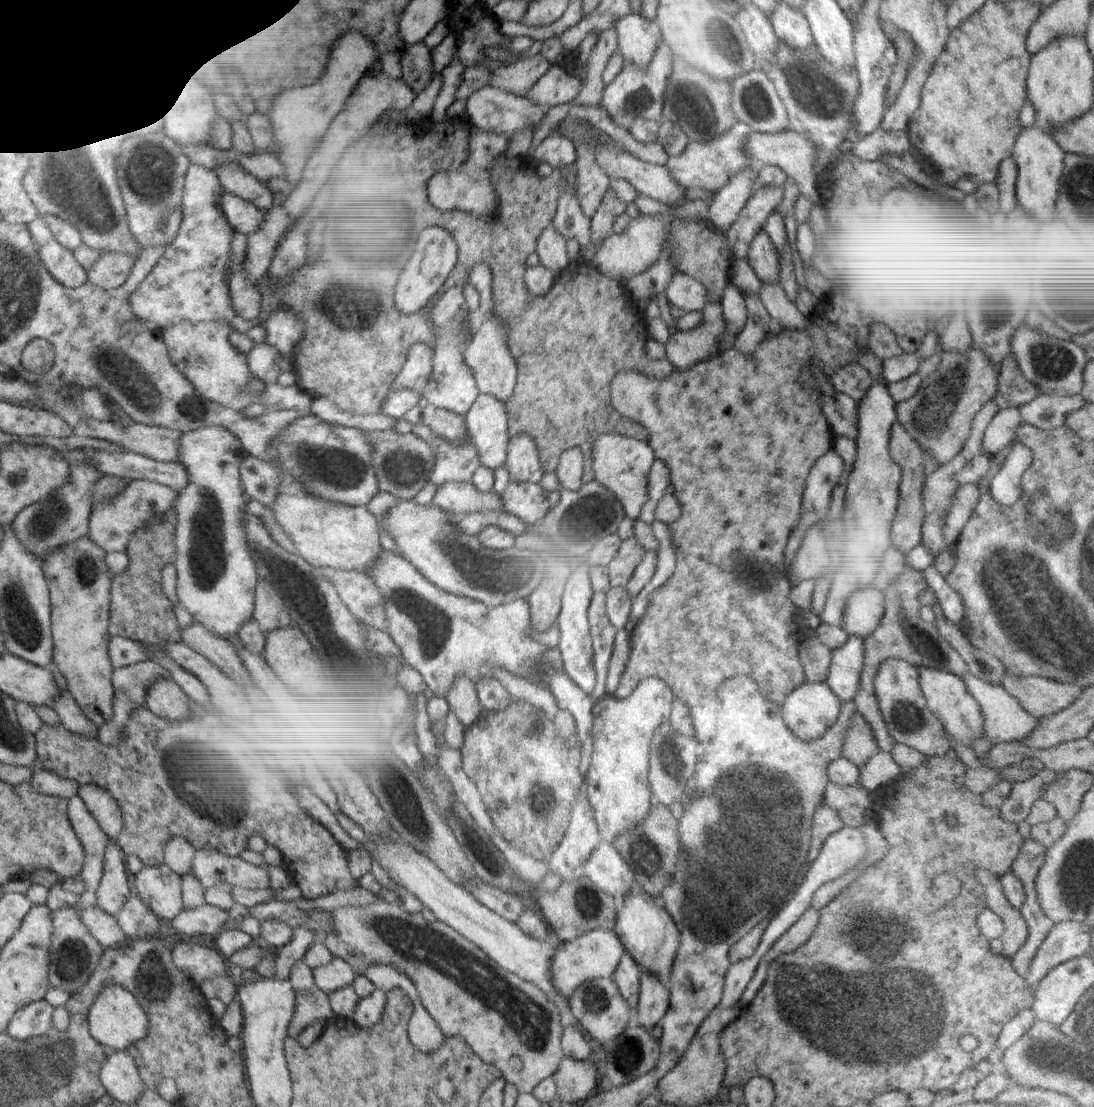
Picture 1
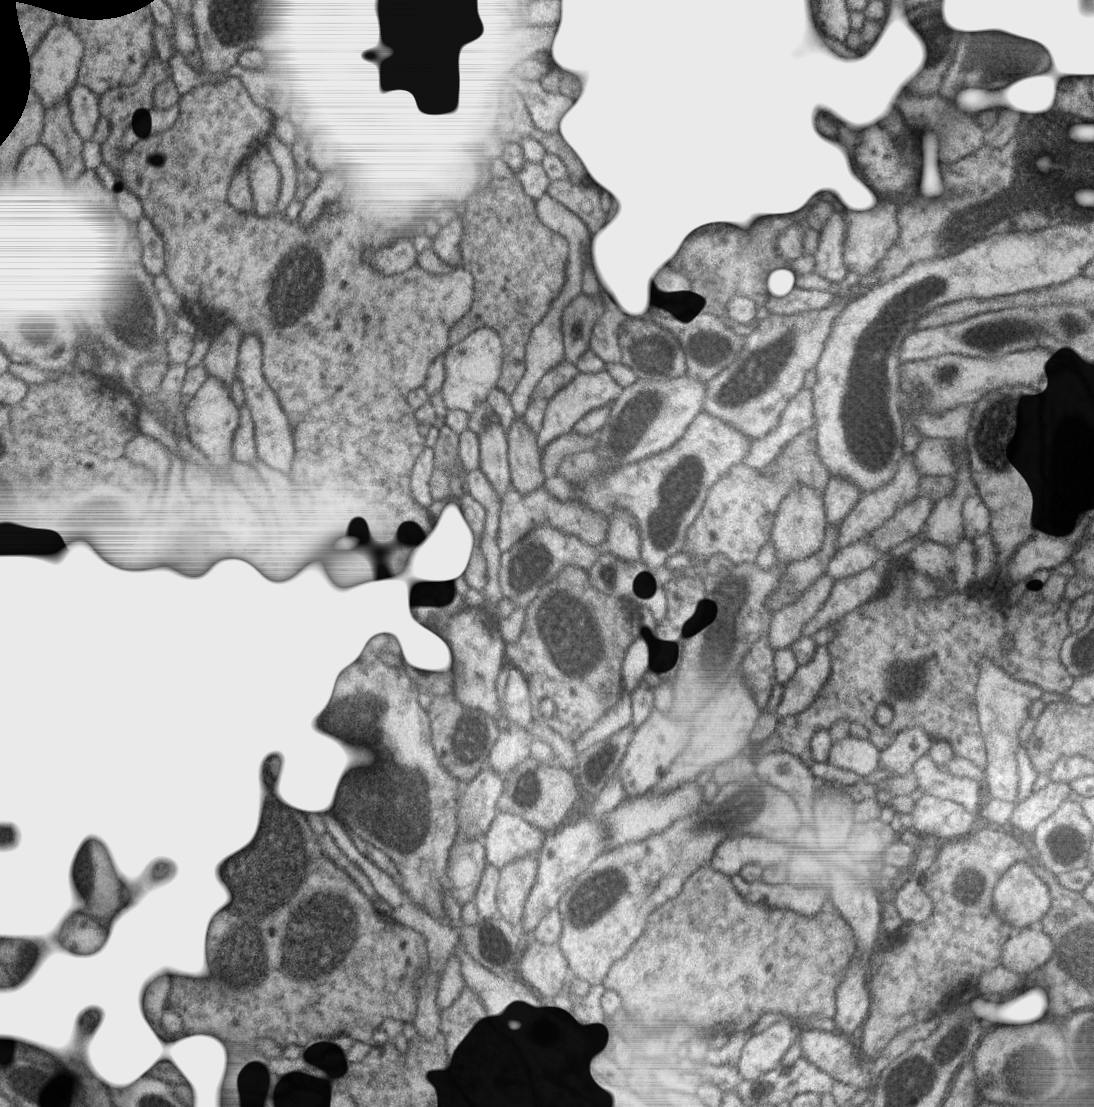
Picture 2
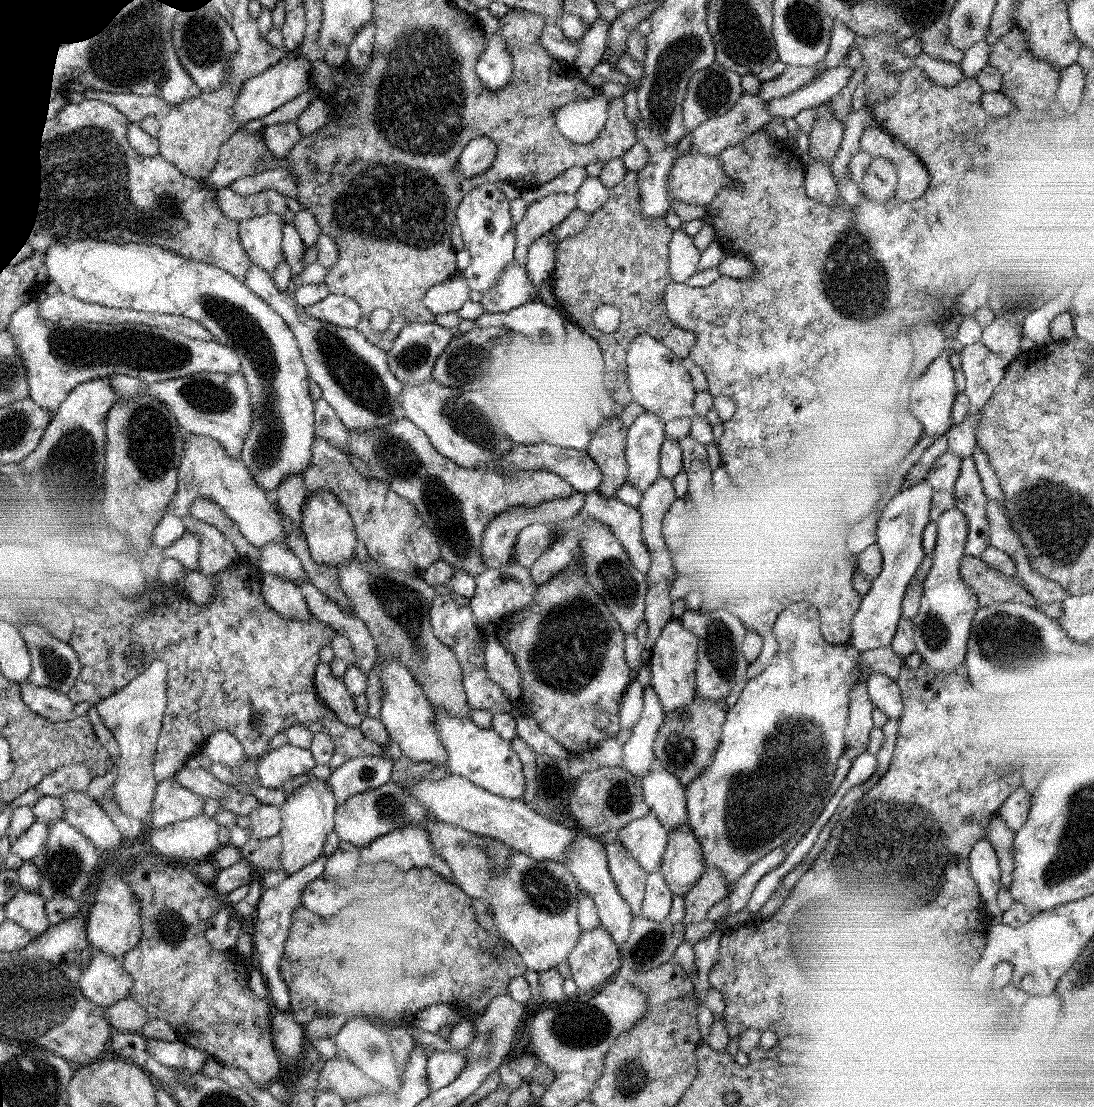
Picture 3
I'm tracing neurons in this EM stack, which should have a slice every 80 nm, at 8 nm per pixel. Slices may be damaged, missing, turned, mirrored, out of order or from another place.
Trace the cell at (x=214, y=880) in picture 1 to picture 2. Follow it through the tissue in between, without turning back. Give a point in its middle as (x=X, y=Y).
(x=911, y=745)

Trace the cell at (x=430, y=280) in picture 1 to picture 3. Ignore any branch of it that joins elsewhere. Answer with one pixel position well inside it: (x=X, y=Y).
(x=478, y=156)

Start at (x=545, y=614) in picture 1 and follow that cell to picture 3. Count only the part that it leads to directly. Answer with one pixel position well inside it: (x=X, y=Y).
(x=607, y=447)

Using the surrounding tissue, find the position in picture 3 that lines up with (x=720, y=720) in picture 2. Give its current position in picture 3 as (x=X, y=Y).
(x=423, y=733)

